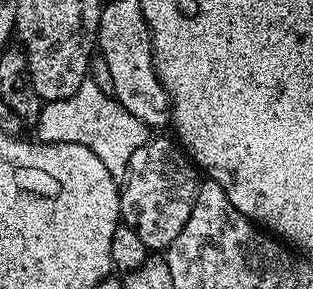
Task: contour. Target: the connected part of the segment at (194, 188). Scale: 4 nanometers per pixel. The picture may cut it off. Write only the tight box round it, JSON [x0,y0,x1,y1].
[119,137,201,252]

